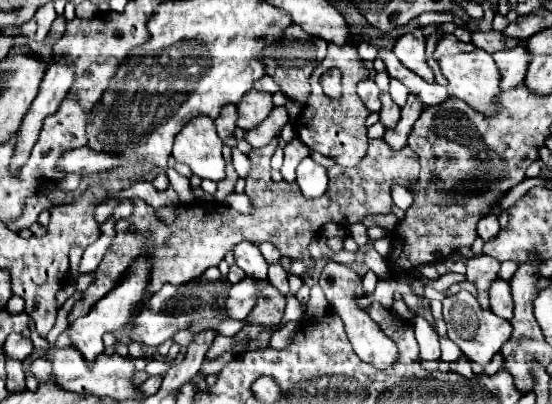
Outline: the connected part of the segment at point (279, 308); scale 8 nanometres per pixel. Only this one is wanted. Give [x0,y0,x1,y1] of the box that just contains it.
[248,284,286,324]

